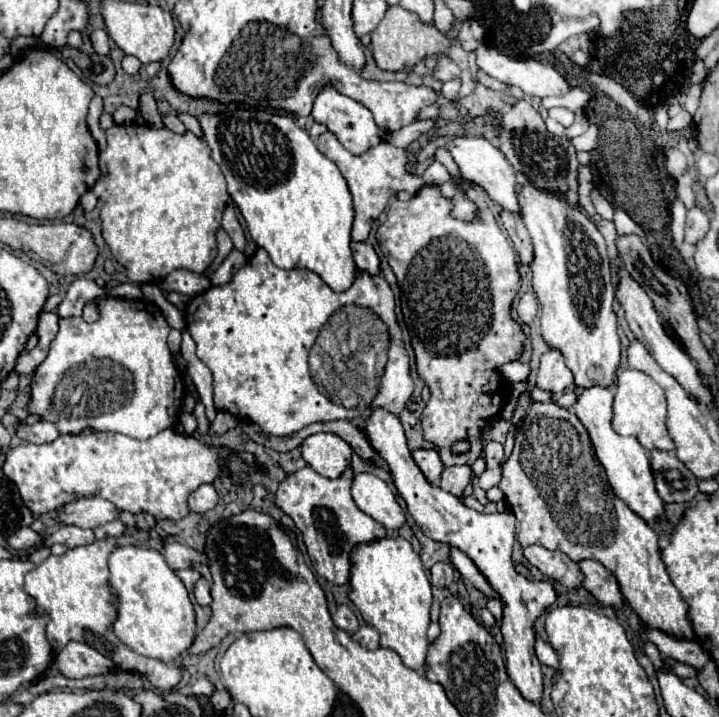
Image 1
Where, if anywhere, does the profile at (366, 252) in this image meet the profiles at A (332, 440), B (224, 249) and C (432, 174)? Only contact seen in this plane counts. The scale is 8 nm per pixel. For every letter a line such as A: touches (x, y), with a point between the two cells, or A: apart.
A: apart
B: apart
C: apart

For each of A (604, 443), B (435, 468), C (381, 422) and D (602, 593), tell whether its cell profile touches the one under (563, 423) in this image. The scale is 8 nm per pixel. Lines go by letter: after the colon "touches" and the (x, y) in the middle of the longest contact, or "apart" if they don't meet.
A: touches (605, 470)
B: apart
C: touches (515, 524)
D: touches (609, 571)

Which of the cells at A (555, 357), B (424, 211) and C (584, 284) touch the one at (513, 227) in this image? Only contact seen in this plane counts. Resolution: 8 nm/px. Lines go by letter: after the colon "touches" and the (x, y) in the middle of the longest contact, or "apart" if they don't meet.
A: apart
B: touches (509, 238)
C: touches (530, 237)

